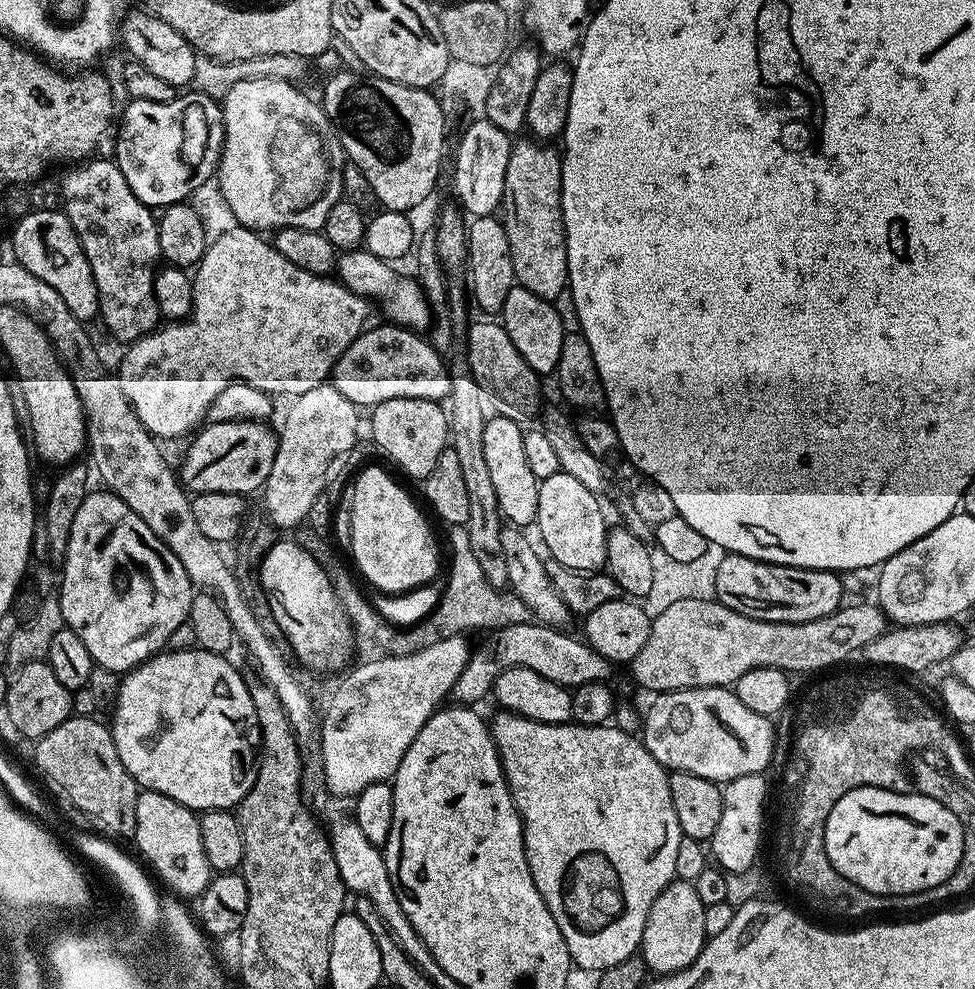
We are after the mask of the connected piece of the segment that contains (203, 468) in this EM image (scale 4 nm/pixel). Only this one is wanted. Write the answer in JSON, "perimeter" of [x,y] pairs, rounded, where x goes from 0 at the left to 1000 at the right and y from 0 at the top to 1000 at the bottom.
{"perimeter":[[[241,425],[240,427],[213,427],[196,442],[197,450],[189,457],[189,466],[183,469],[183,484],[194,498],[227,497],[228,499],[244,499],[250,502],[254,497],[266,498],[270,494],[273,483],[277,479],[277,471],[281,471],[284,438],[275,434],[274,428],[266,425]]]}

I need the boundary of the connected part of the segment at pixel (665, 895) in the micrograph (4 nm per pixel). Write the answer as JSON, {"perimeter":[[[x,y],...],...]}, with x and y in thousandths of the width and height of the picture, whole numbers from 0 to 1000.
{"perimeter":[[[689,890],[679,900],[679,904],[671,908],[671,916],[667,916],[654,960],[666,984],[694,983],[716,969],[724,953],[722,919],[720,908],[716,908],[716,900],[709,890]]]}

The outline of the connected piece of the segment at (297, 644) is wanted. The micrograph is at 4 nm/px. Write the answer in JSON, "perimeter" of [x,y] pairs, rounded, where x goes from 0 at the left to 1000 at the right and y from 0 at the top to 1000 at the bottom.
{"perimeter":[[[287,544],[265,566],[265,584],[266,580],[265,595],[272,599],[280,625],[301,654],[303,666],[316,675],[337,675],[341,679],[356,676],[362,670],[363,634],[344,603],[334,576],[303,545]]]}

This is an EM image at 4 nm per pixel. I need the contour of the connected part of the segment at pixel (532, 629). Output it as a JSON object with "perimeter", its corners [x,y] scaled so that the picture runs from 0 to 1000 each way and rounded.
{"perimeter":[[[544,627],[539,630],[527,630],[521,634],[506,636],[494,651],[483,658],[480,669],[474,677],[474,681],[470,684],[462,701],[463,709],[470,714],[488,714],[490,710],[497,705],[501,706],[505,699],[505,694],[511,686],[511,681],[517,680],[521,676],[537,675],[548,677],[558,686],[563,686],[566,690],[571,690],[578,696],[589,698],[598,692],[607,690],[614,691],[615,689],[625,689],[625,685],[630,678],[630,673],[627,668],[618,666],[612,658],[594,644],[589,645],[583,641],[582,638],[566,635],[560,631],[555,631],[551,628]]]}

